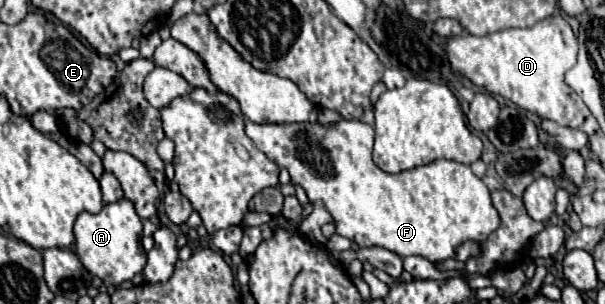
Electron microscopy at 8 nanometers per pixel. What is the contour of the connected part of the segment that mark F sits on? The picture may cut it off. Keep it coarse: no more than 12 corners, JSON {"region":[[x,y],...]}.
{"region":[[254,124],[246,134],[358,246],[440,262],[500,224],[470,166],[400,174],[374,128]]}

